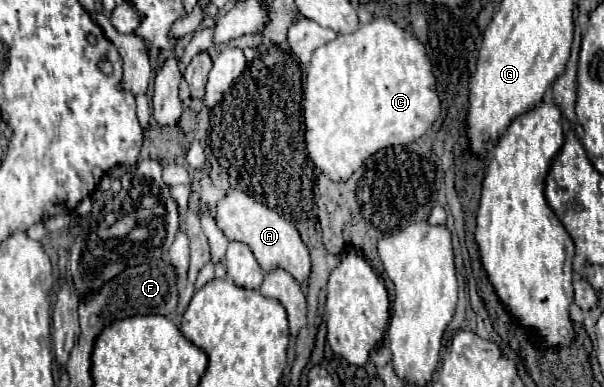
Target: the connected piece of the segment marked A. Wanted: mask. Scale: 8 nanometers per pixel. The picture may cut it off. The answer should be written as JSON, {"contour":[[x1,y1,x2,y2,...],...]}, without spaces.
{"contour":[[229,190,229,194,217,204,215,222,229,240,243,242,251,248,263,272,273,272,275,268,283,268,291,272,291,276,301,284,303,290,307,290,307,280,311,272,309,250,303,244,297,228,289,220,279,216,275,210,269,210,265,204,253,200,251,196,243,194,241,190]]}

